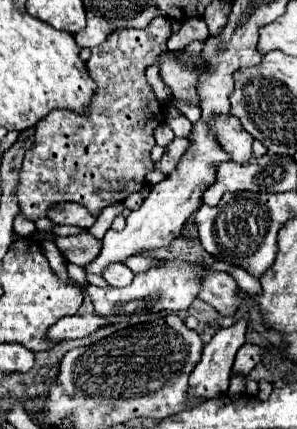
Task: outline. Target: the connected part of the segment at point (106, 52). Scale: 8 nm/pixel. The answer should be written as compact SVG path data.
M154 18L146 28L118 28L108 34L106 42L98 48L92 48L92 56L86 62L90 76L98 82L98 90L88 106L88 114L74 114L68 110L50 112L42 122L36 126L36 146L26 152L18 182L18 202L20 214L28 220L38 220L46 214L46 210L58 202L76 202L84 206L96 218L106 206L116 202L124 202L124 198L132 192L144 188L146 174L154 168L150 160L150 150L154 148L154 128L164 124L166 112L164 104L156 100L150 84L146 82L146 68L152 66L164 52L166 42L170 38L170 20L168 18Z

